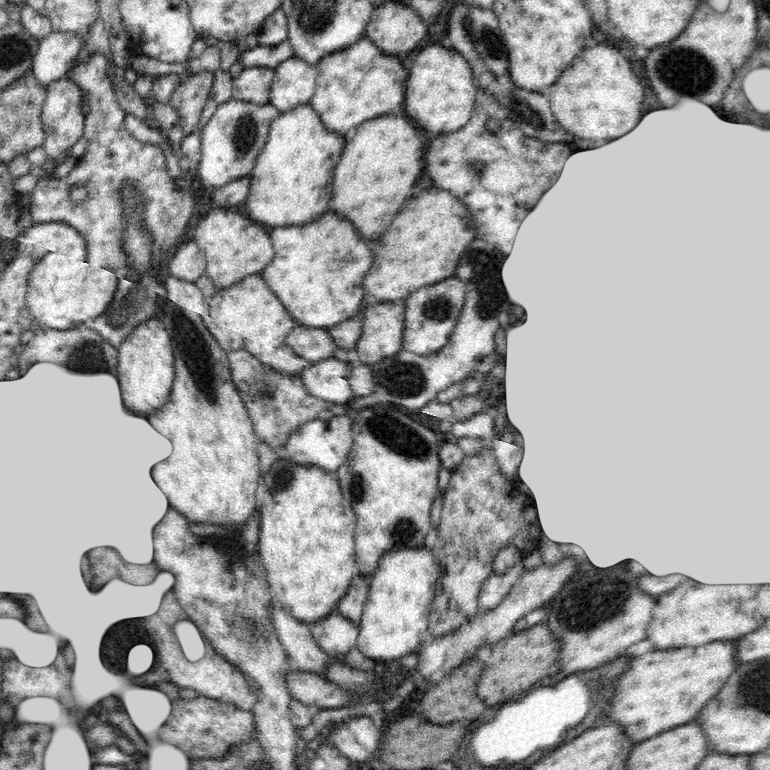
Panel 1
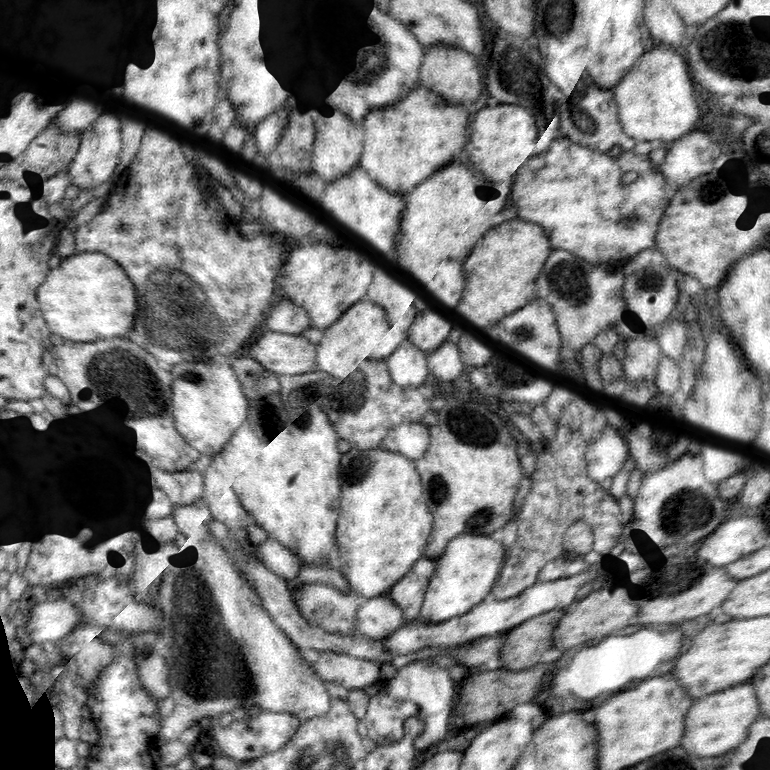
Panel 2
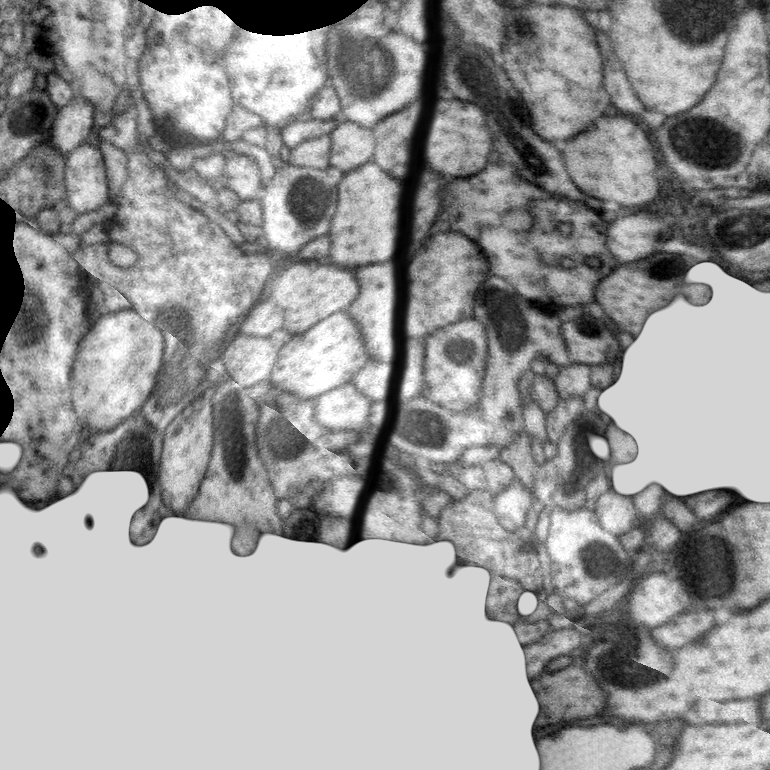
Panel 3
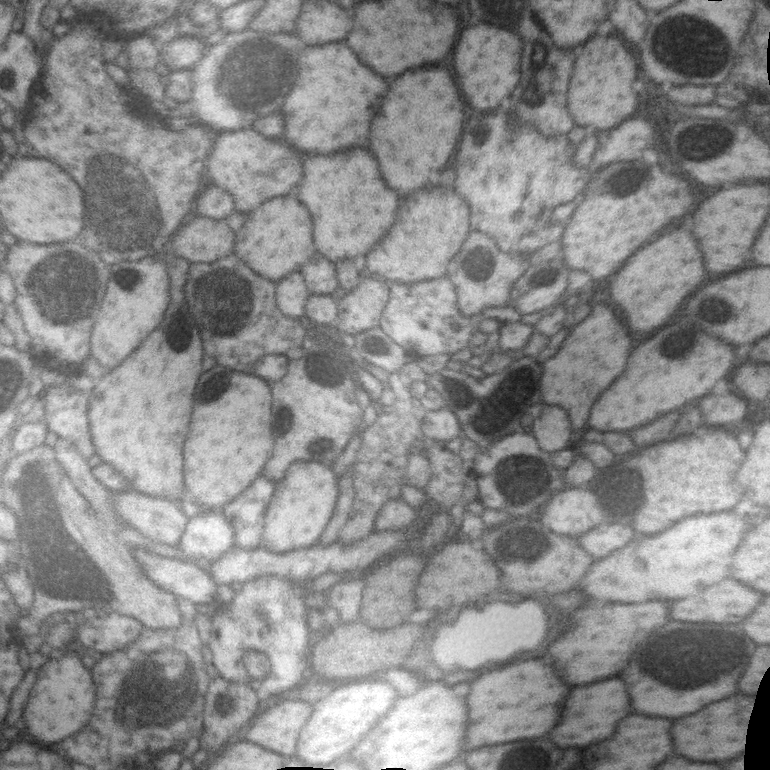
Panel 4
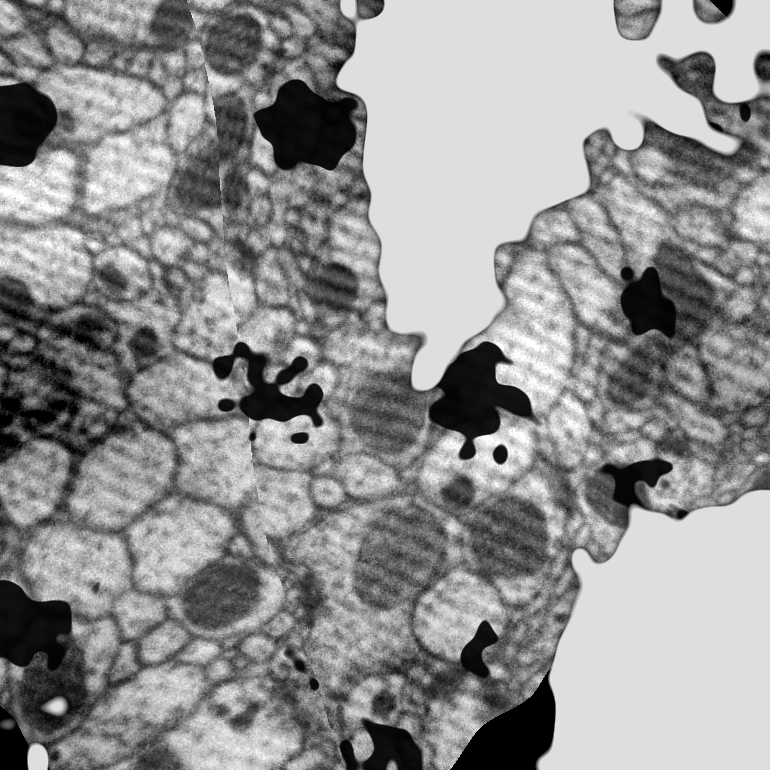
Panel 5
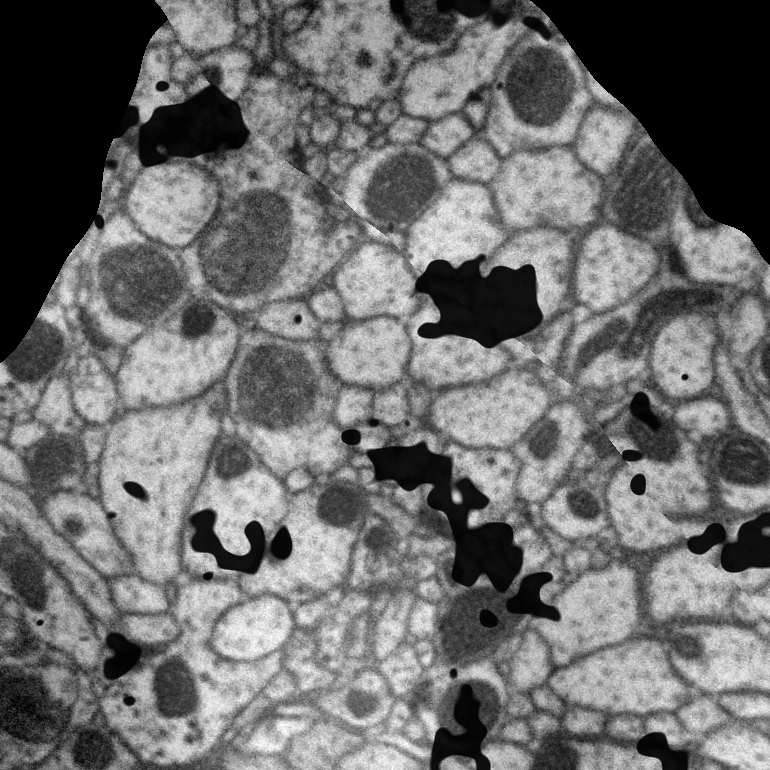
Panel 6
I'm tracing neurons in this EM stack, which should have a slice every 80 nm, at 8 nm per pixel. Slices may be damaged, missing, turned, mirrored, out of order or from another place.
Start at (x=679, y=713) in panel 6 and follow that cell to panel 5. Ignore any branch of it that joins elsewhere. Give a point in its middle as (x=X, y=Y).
(x=28, y=49)

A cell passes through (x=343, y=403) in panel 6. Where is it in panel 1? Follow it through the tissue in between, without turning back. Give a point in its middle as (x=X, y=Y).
(x=327, y=380)

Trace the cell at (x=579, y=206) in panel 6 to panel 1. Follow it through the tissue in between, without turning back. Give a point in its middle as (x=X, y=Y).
(x=352, y=86)

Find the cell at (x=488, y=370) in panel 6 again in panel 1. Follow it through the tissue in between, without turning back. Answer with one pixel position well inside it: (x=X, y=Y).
(x=316, y=271)

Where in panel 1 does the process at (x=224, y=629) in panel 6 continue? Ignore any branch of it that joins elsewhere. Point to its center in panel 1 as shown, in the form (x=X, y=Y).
(x=399, y=604)

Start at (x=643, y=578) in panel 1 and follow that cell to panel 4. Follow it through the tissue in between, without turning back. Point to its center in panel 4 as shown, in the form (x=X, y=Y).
(x=600, y=542)

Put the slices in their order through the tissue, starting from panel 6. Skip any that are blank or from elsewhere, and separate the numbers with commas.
6, 5, 4, 2, 3, 1

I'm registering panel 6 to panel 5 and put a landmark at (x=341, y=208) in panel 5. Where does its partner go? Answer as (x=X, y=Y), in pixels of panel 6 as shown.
(x=343, y=579)

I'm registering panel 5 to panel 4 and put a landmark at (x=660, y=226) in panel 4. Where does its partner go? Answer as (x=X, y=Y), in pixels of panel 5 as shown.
(x=10, y=224)

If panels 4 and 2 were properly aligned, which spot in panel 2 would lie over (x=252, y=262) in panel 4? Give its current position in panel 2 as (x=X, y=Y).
(x=340, y=368)

